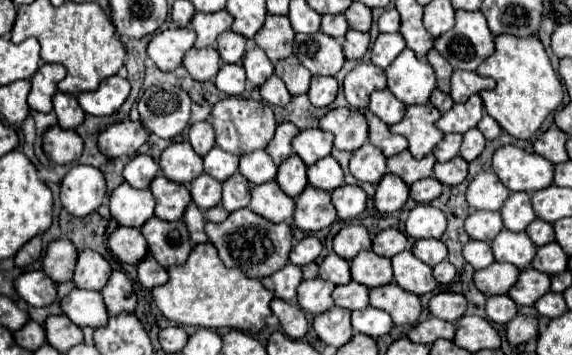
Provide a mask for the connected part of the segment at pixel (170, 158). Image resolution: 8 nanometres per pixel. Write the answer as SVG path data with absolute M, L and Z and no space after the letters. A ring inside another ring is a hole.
M174 142L160 154L162 174L178 184L190 184L202 174L202 158L194 152L190 142Z

